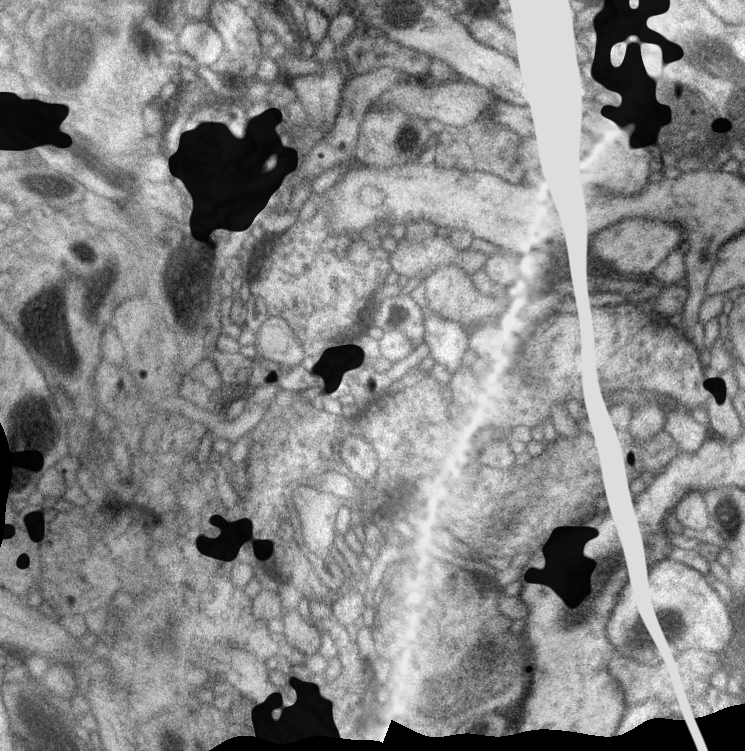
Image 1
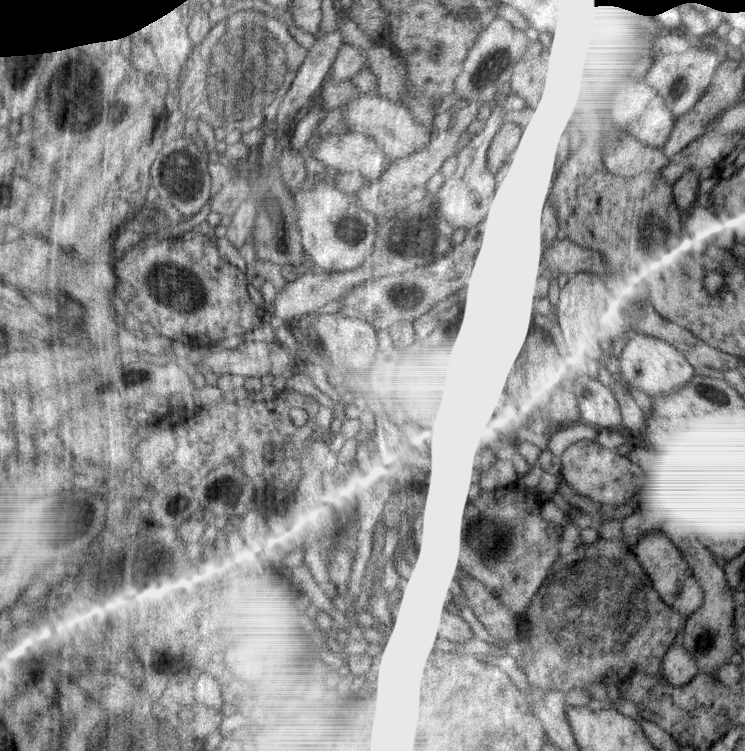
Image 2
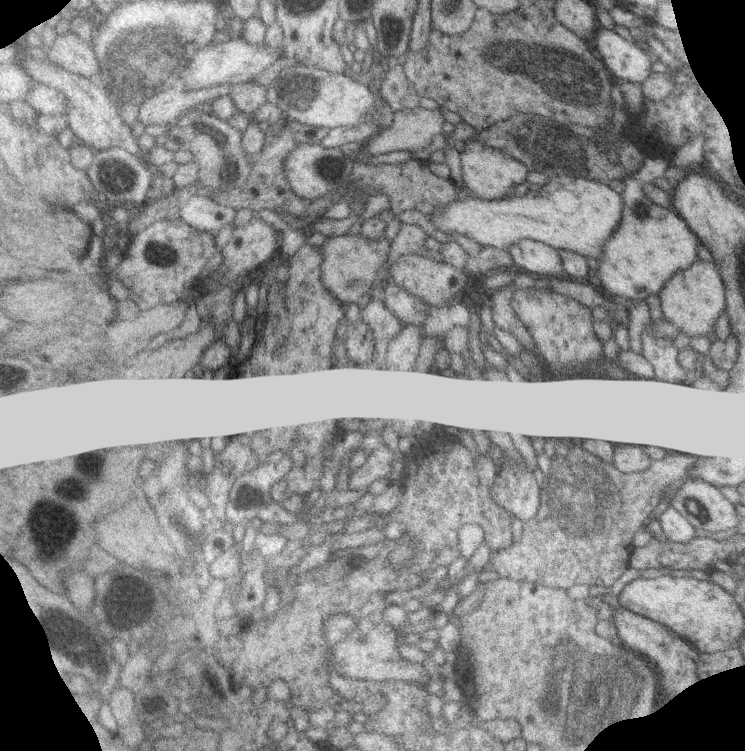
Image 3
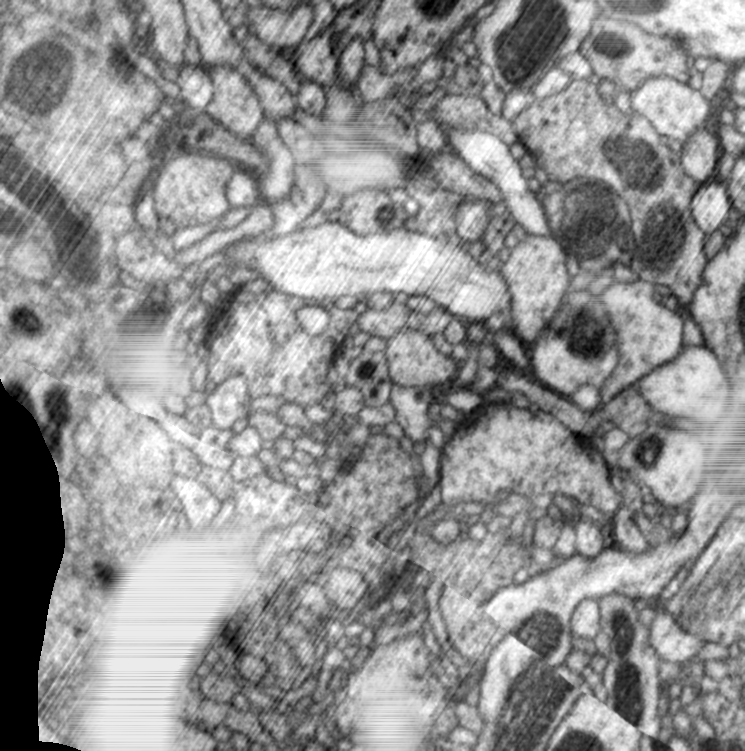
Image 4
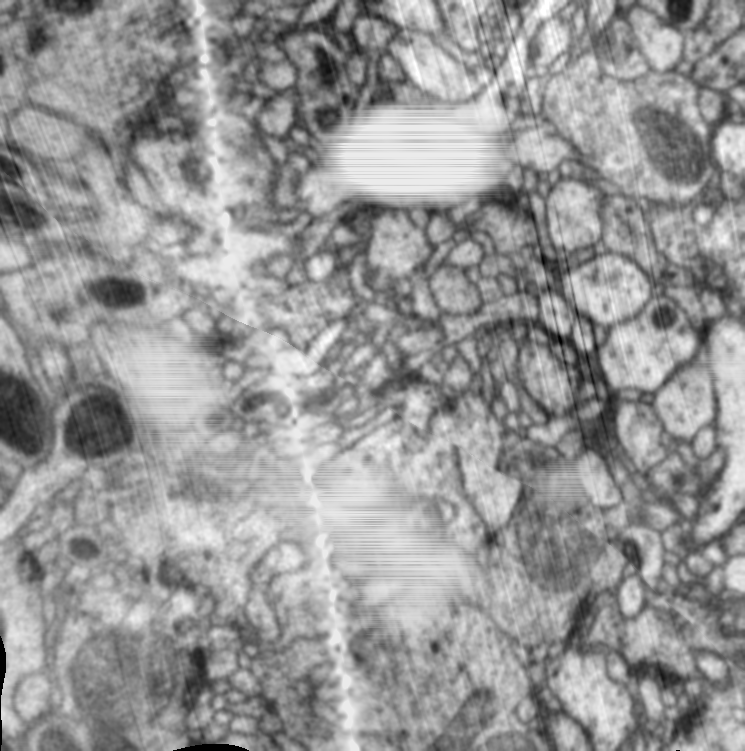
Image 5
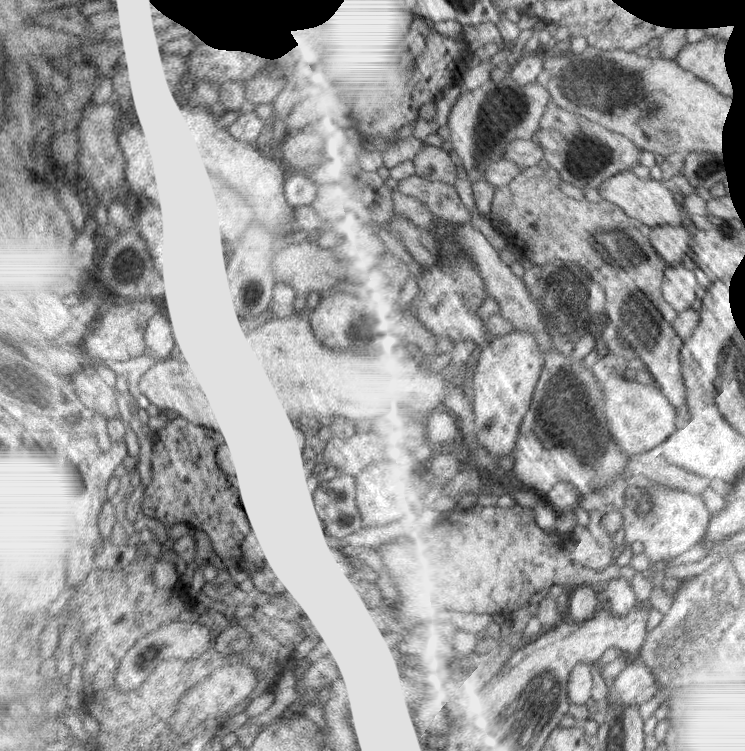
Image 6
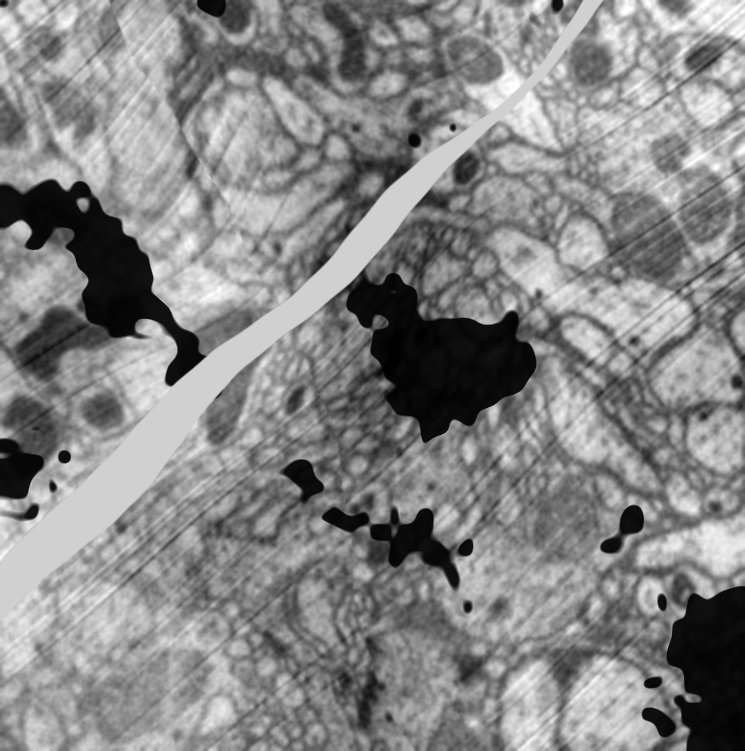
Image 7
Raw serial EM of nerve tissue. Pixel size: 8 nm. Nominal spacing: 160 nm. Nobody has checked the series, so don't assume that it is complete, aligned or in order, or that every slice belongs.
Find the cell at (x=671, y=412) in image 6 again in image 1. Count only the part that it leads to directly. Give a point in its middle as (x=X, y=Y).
(x=718, y=207)

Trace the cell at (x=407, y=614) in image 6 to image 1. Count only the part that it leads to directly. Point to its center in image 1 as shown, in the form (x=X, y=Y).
(x=447, y=340)

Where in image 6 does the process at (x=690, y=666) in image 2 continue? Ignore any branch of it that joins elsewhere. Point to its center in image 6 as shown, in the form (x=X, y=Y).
(x=580, y=680)

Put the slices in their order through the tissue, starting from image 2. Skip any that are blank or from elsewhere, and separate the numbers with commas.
2, 5, 3, 7, 1, 4, 6

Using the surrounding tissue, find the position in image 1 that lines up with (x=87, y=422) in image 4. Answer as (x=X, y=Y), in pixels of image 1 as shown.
(x=113, y=341)

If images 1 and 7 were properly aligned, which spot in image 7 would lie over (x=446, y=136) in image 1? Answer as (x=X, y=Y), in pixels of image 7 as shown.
(x=493, y=181)

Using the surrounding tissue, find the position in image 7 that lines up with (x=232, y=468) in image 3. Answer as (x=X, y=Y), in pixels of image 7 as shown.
(x=297, y=377)

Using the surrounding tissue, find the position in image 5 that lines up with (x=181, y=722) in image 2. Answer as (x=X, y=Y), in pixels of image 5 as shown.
(x=178, y=636)

